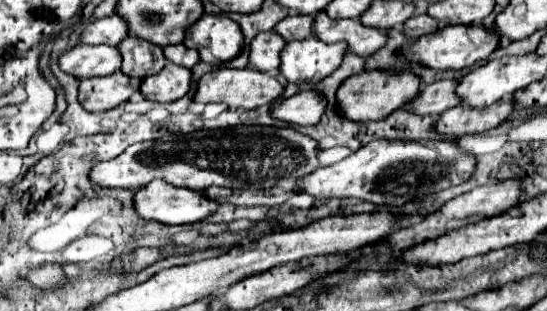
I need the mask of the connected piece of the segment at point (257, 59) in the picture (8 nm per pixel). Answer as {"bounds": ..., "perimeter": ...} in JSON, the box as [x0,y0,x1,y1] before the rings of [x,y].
{"bounds":[250,31,286,73],"perimeter":[[[274,31],[258,33],[250,43],[250,67],[264,73],[278,73],[278,61],[284,45],[286,41],[282,41]]]}

